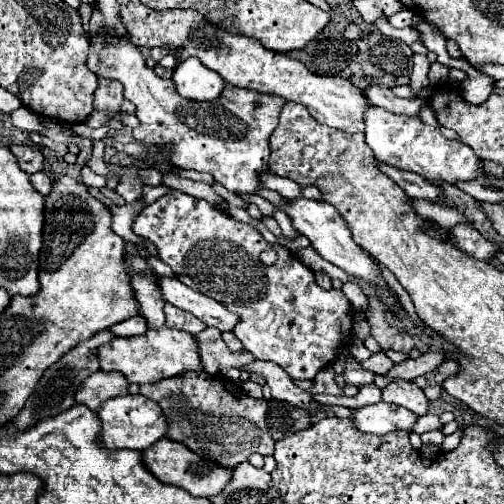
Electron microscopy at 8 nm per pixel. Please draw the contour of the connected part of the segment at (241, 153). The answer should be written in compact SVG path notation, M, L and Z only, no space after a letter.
M91 40L87 66L99 76L115 78L123 84L125 98L137 106L135 116L141 122L141 126L133 130L135 140L147 146L173 142L173 156L169 158L173 166L207 172L215 182L235 194L255 194L263 188L261 174L269 172L269 136L277 128L277 120L285 104L281 98L225 84L221 96L211 102L185 100L177 94L171 80L159 78L145 66L145 58L139 48L129 40L117 40L111 44Z

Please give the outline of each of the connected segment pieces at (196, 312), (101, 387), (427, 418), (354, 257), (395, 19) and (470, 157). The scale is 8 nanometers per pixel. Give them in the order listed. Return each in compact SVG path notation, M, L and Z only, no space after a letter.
M159 278L159 286L169 304L173 304L185 312L191 312L205 326L215 326L221 332L229 332L241 320L235 312L229 312L221 302L217 302L201 292L191 290L189 286L181 284L181 280L177 280L177 278Z
M99 370L97 374L89 376L81 390L75 396L75 402L87 404L93 412L101 410L101 404L115 398L115 396L125 396L129 388L129 382L121 372L103 372Z
M425 414L425 416L421 416L421 418L417 420L417 424L415 424L415 432L417 432L417 434L429 432L429 430L441 430L441 420L439 420L439 416L435 416L435 414Z
M297 198L297 200L289 200L289 204L283 208L285 214L293 220L293 226L299 234L307 236L311 240L311 246L331 264L339 266L341 270L345 270L347 274L355 276L355 278L361 278L361 280L367 280L371 284L375 284L377 288L385 290L387 288L387 282L385 282L385 276L379 268L379 262L375 262L375 258L365 252L361 246L355 244L351 232L349 232L349 226L347 222L339 216L337 208L333 208L331 204L327 202L317 202L317 200L307 200L307 198Z
M403 8L401 12L397 12L389 18L389 24L395 28L407 28L411 24L411 18L413 18L413 12L409 8Z
M371 106L365 112L365 142L375 152L375 158L383 164L389 164L399 170L415 172L423 176L431 184L457 184L475 180L479 176L487 176L483 170L481 160L475 156L475 152L457 140L447 140L441 136L441 132L433 126L423 124L419 118L413 116L399 116L389 110Z

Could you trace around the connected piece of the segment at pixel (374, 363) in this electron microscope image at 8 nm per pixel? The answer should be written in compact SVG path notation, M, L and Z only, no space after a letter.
M377 352L377 354L373 354L369 360L365 360L363 366L369 368L371 372L375 372L375 374L385 374L387 370L391 370L393 362L391 362L383 352Z

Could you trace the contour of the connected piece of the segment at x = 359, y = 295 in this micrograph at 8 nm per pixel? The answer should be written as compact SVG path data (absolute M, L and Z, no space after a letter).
M347 282L347 284L343 284L343 292L345 292L345 296L349 298L349 302L353 304L355 310L367 310L367 296L359 288L359 284Z

